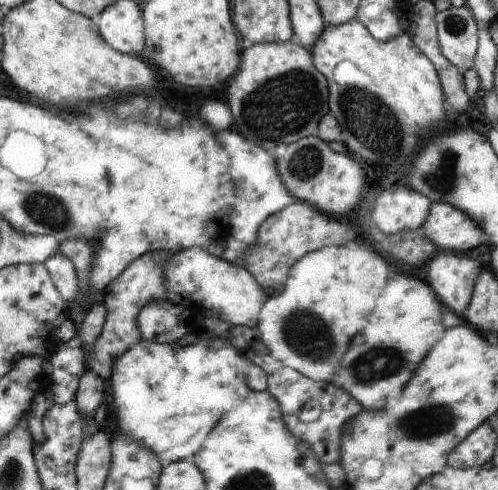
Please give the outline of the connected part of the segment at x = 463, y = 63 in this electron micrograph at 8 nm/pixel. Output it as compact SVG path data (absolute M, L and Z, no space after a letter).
M465 4L463 7L451 6L436 14L439 23L440 50L442 54L464 74L475 64L478 56L479 32L476 21Z

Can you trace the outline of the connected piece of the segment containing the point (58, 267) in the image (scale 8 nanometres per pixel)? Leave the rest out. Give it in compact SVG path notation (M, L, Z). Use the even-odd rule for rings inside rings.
M56 251L44 262L44 266L51 273L55 286L59 287L60 294L68 302L74 302L76 296L80 293L76 269L74 263L67 259L63 254Z

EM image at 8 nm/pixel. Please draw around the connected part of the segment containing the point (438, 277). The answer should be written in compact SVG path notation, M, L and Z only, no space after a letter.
M442 250L431 260L426 282L445 308L464 317L479 277L480 264L476 260Z

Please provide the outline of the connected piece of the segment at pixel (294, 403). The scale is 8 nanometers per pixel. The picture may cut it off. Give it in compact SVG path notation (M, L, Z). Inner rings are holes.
M233 326L226 339L252 364L258 365L267 374L267 390L279 402L287 429L310 444L322 464L340 462L343 427L347 420L364 409L361 404L348 391L334 383L316 382L307 375L300 374L300 371L284 366L264 346L260 331L256 327Z

